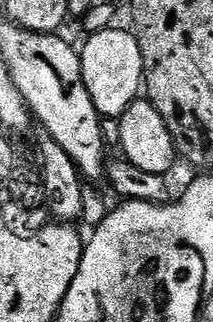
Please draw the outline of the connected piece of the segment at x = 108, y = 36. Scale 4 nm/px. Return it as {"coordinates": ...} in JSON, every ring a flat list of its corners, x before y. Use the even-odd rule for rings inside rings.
{"coordinates":[[118,30,93,32,90,40,80,47,82,80,88,89,88,97,92,97,92,105,96,105,99,116,111,121,117,120,133,105,144,87,140,45,129,30]]}

